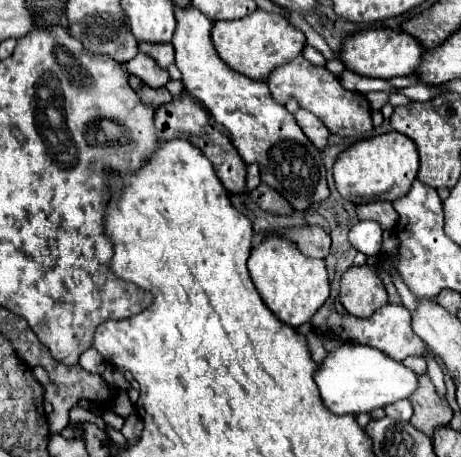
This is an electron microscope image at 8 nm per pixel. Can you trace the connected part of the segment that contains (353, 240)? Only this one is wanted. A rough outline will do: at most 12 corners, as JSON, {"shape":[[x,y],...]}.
{"shape":[[358,222],[348,234],[350,246],[366,256],[382,248],[378,222]]}

